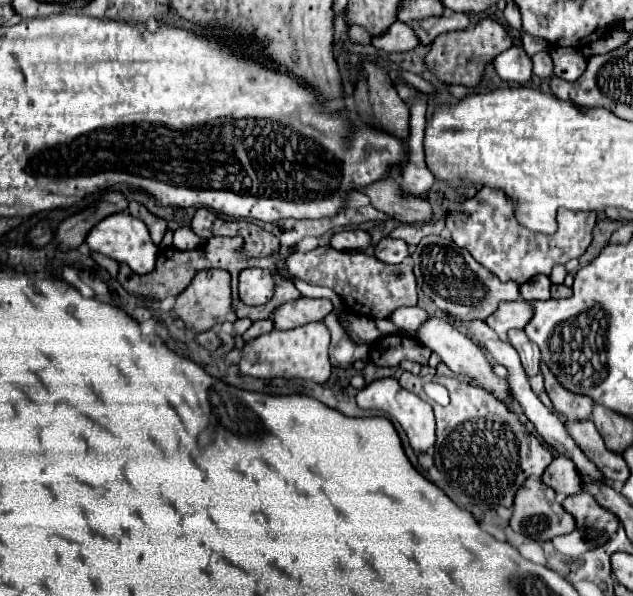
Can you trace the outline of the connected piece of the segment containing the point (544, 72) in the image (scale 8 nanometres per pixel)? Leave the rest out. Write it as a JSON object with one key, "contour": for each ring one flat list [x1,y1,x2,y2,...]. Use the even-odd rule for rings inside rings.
{"contour":[[546,51,534,55,534,75,540,79,550,79,554,75,554,65]]}

